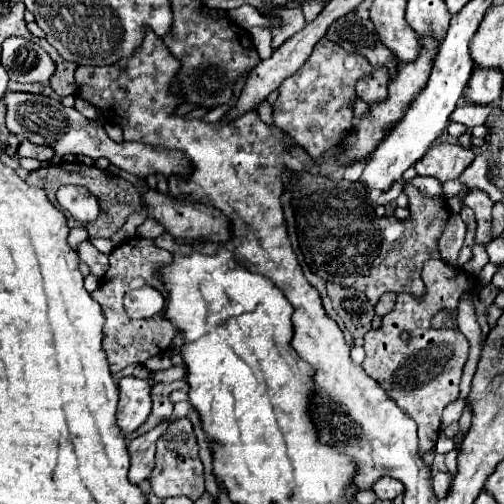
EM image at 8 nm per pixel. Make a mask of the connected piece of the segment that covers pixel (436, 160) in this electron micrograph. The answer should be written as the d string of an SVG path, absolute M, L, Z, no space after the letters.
M438 143L428 149L428 153L414 165L418 175L436 177L438 181L458 179L460 173L472 163L474 153L460 145Z

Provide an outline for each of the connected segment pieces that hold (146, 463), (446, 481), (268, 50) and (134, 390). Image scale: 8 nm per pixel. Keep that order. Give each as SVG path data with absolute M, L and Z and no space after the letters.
M148 431L136 439L130 441L128 451L132 457L132 465L128 471L128 477L132 483L142 483L150 477L156 465L156 441L162 435L162 431Z
M438 473L438 475L434 475L432 481L434 481L436 495L438 495L438 497L444 497L444 495L448 493L450 483L452 483L452 475L448 475L448 473Z
M253 27L249 30L249 33L259 57L262 60L270 58L274 51L271 46L271 33L261 27Z
M122 377L118 383L120 401L118 401L118 427L124 433L136 431L150 415L150 385L138 377Z

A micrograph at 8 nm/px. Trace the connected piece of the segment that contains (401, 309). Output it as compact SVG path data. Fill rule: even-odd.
M428 259L422 269L422 281L426 285L422 297L410 297L408 293L398 295L394 309L382 319L382 327L364 335L366 359L362 367L380 383L386 395L416 421L418 449L424 455L436 447L442 409L458 399L458 383L470 349L468 339L460 331L436 331L430 327L430 319L442 307L458 307L458 297L470 287L470 277L464 269L450 267L442 259ZM402 331L410 333L408 341L400 337Z

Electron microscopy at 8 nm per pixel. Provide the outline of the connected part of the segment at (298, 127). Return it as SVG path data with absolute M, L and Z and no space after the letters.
M320 39L312 55L306 59L306 65L302 65L298 73L282 81L278 87L280 95L272 105L274 125L290 133L312 159L322 157L328 149L342 145L342 141L350 135L354 121L352 101L356 101L354 87L358 79L368 77L370 73L372 65L366 57L348 53L328 39Z

